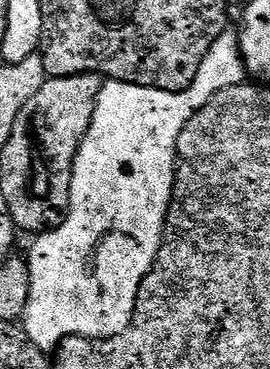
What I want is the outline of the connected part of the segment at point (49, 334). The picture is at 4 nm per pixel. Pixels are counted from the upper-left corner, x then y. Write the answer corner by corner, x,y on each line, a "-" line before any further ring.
226,29
216,38
214,45
210,45
210,53
206,53
206,57
202,57
202,65
198,65
198,77
194,77
194,81
185,91
163,91
162,89
153,89
153,87
117,83
115,81
105,82
101,86
98,93
98,101
94,105
90,129
84,135
84,140
78,149
76,160
72,166
68,215
62,221
62,225
58,225
50,231
37,234
35,236
36,244
33,245
32,252
26,255
28,272
30,273
30,295
26,301
26,309
22,316
22,326
25,333
28,334
28,339
35,347
48,353
59,347
63,339
69,339
70,337
109,339
118,333
122,333
122,329
126,329
126,325
130,325
130,321
136,312
138,289
142,285
146,273
150,273
150,269
158,257
158,249
162,245
164,222
168,216
168,206
172,200
172,190
176,180
176,165
178,162
176,146
178,145
178,137
182,133
184,126
190,121
190,117
194,117
194,113
201,111
219,91
230,89
234,85
245,82
245,79
246,68
244,66
244,58
240,52
240,36
235,30

